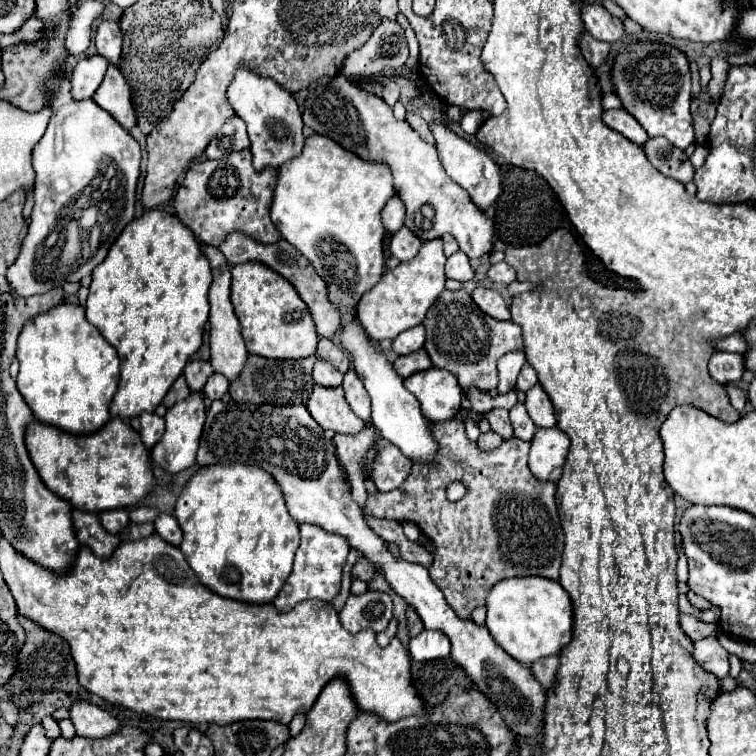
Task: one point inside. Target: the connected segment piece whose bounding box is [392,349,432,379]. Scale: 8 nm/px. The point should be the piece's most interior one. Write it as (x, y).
(404, 366)

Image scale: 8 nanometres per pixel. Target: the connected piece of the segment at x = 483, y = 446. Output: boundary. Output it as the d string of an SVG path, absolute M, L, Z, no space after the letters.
M488 431L488 433L484 433L484 435L478 437L478 449L484 451L484 453L494 451L496 447L500 447L500 443L502 443L502 439L494 431Z

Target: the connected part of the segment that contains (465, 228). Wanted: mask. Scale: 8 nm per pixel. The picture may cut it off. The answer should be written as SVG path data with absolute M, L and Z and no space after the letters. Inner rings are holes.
M338 75L328 85L316 87L308 93L302 119L304 125L312 127L318 135L334 139L362 159L384 161L390 165L394 173L394 189L406 205L406 227L416 233L418 239L430 241L450 233L470 259L478 259L492 251L494 223L478 207L472 207L464 189L448 179L436 147L424 143L406 121L396 121L392 107L380 97L362 91L346 81L344 75Z

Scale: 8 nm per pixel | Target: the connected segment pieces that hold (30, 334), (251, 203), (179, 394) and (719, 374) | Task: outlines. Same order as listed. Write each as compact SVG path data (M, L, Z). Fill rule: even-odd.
M62 303L52 311L28 321L18 339L16 359L20 361L16 385L20 395L32 409L36 421L72 435L96 433L100 431L100 427L104 427L104 423L110 421L110 403L120 381L120 357L116 349L100 335L100 331L96 331L96 327L86 321L84 309L80 305Z
M248 149L232 153L224 161L214 159L194 163L174 197L176 217L186 223L204 245L220 247L220 243L234 231L246 233L258 243L276 243L280 239L280 231L270 219L276 179L278 171L272 167L260 173L254 171L252 153Z
M180 375L180 377L174 381L174 385L168 389L168 393L166 393L162 405L164 405L164 407L172 407L174 403L186 399L188 393L190 393L190 389L188 389L188 385L186 385L186 379Z
M716 351L708 363L710 373L718 383L736 383L742 379L746 367L744 367L744 355L742 353L728 353L728 351Z

